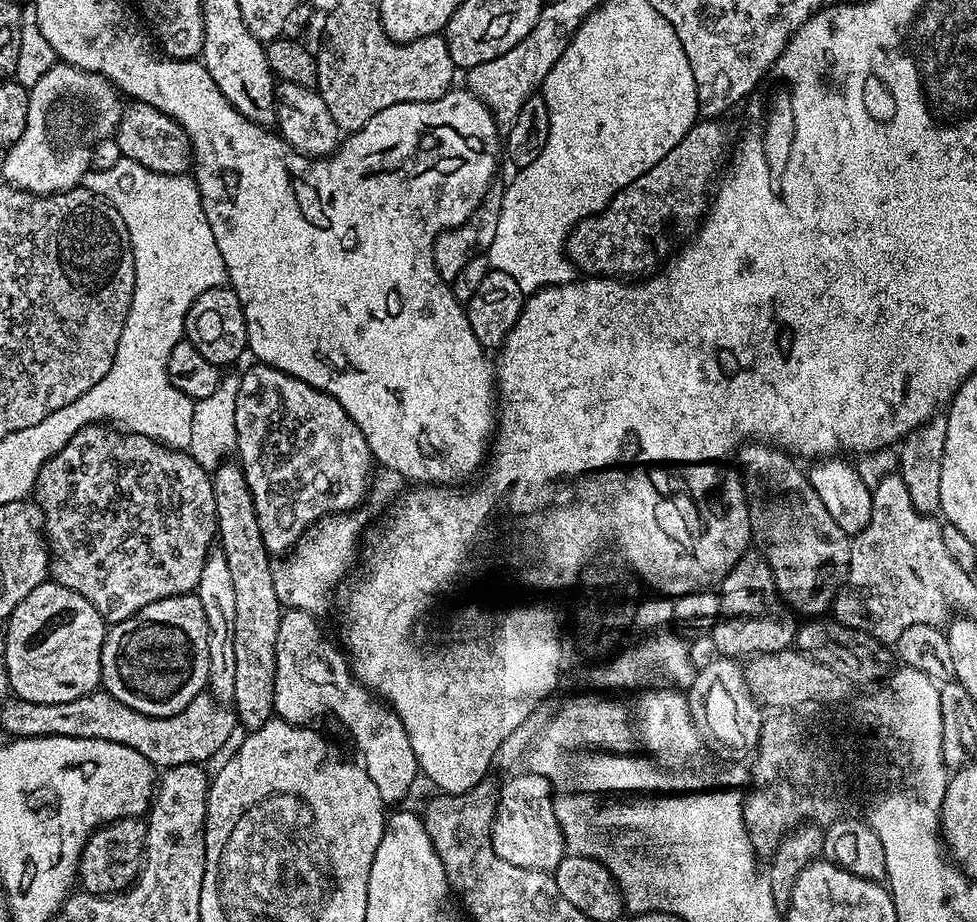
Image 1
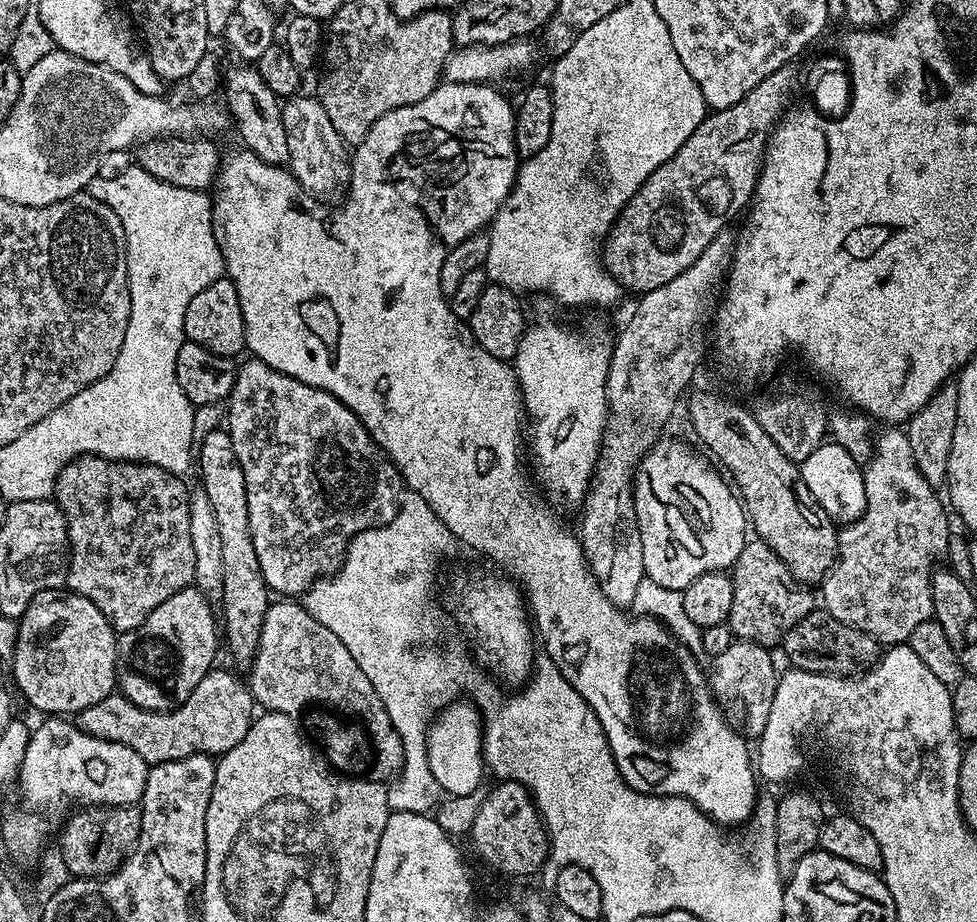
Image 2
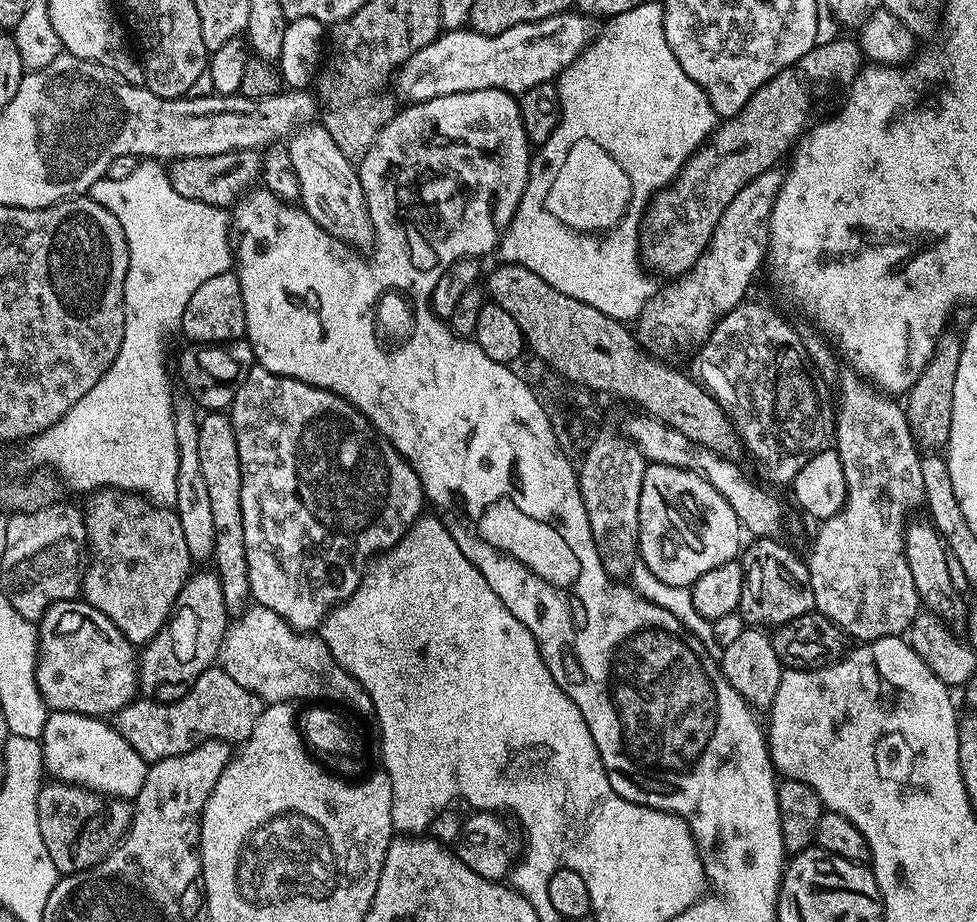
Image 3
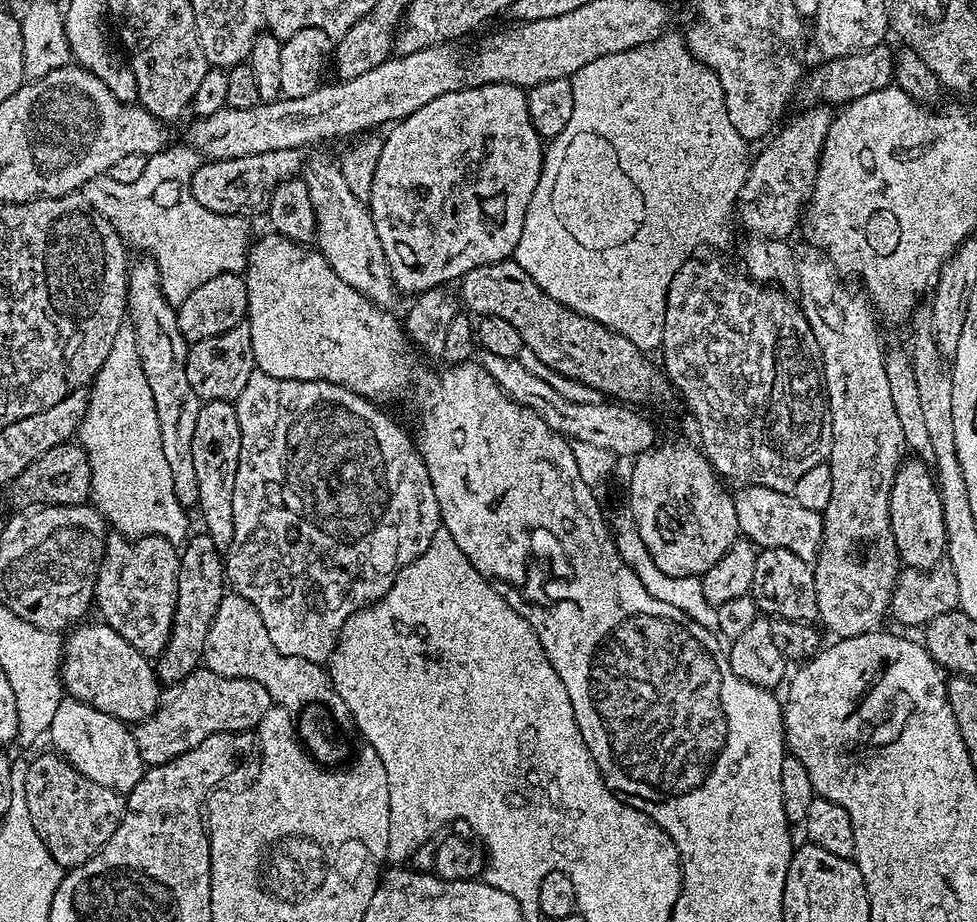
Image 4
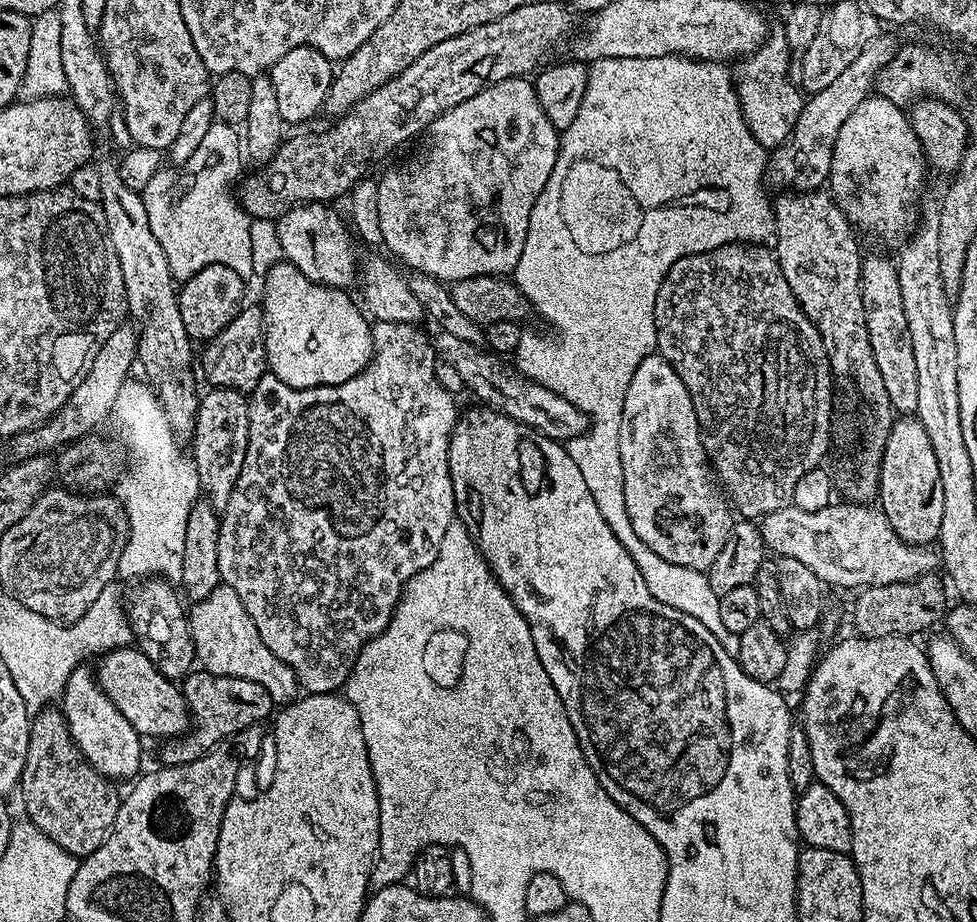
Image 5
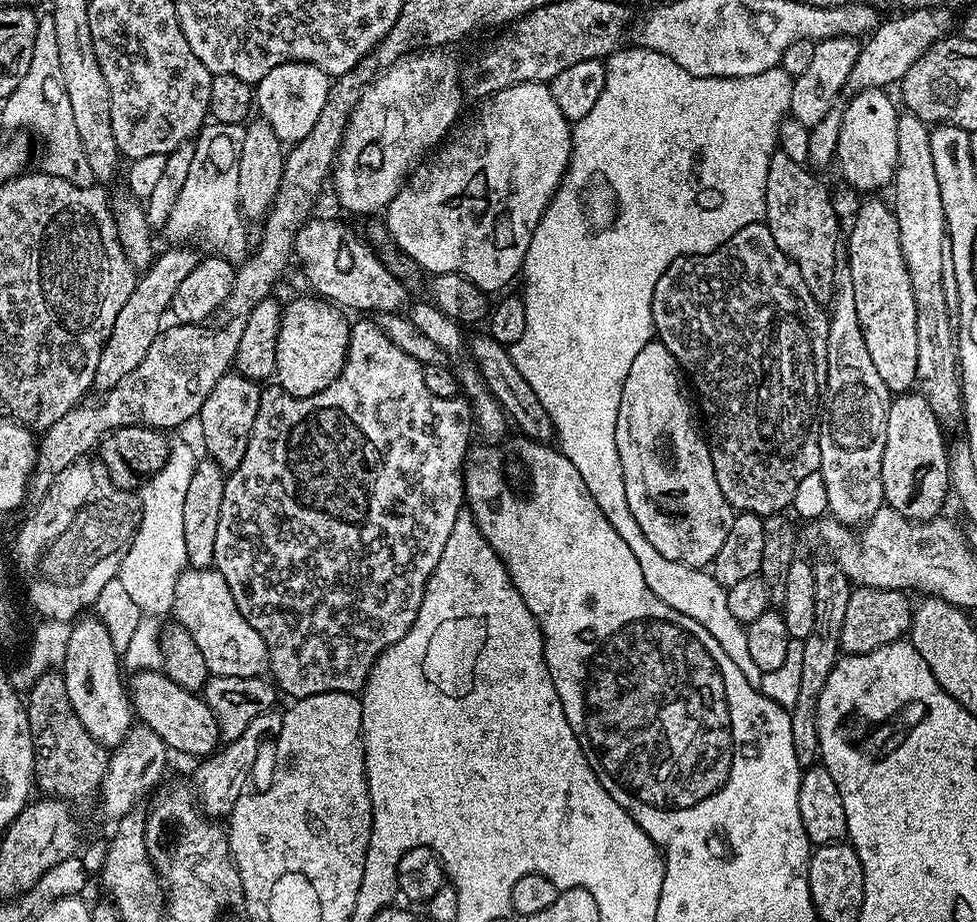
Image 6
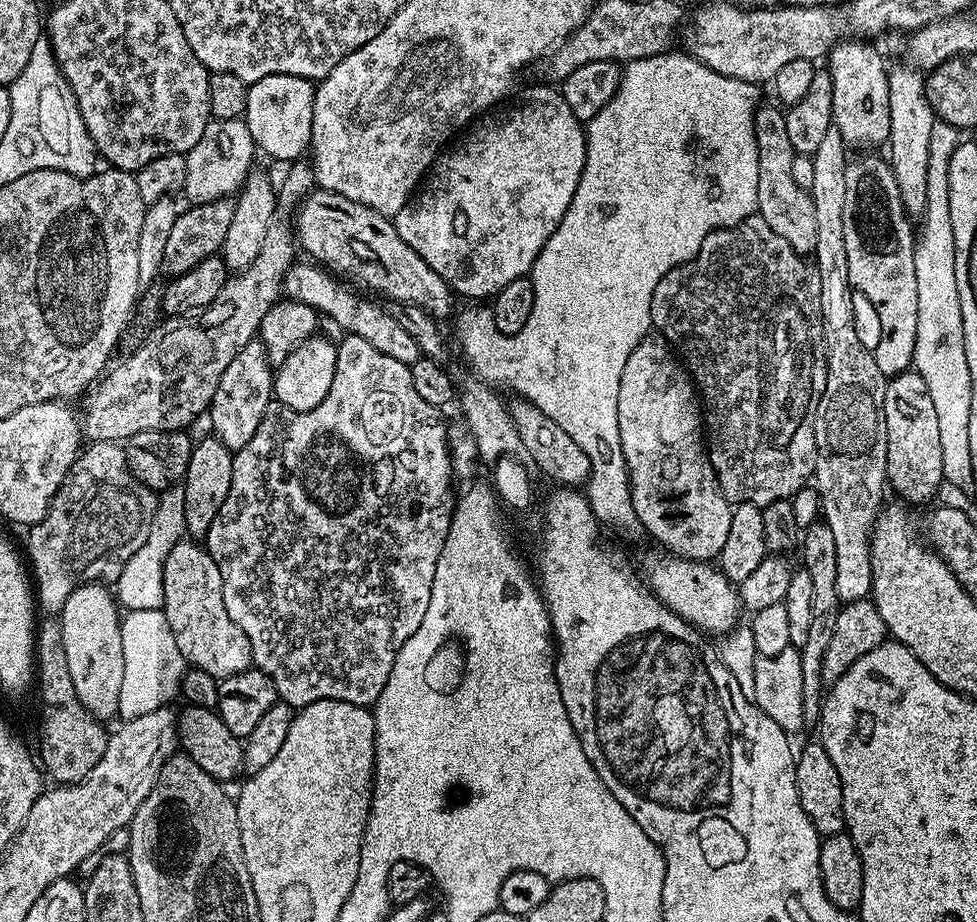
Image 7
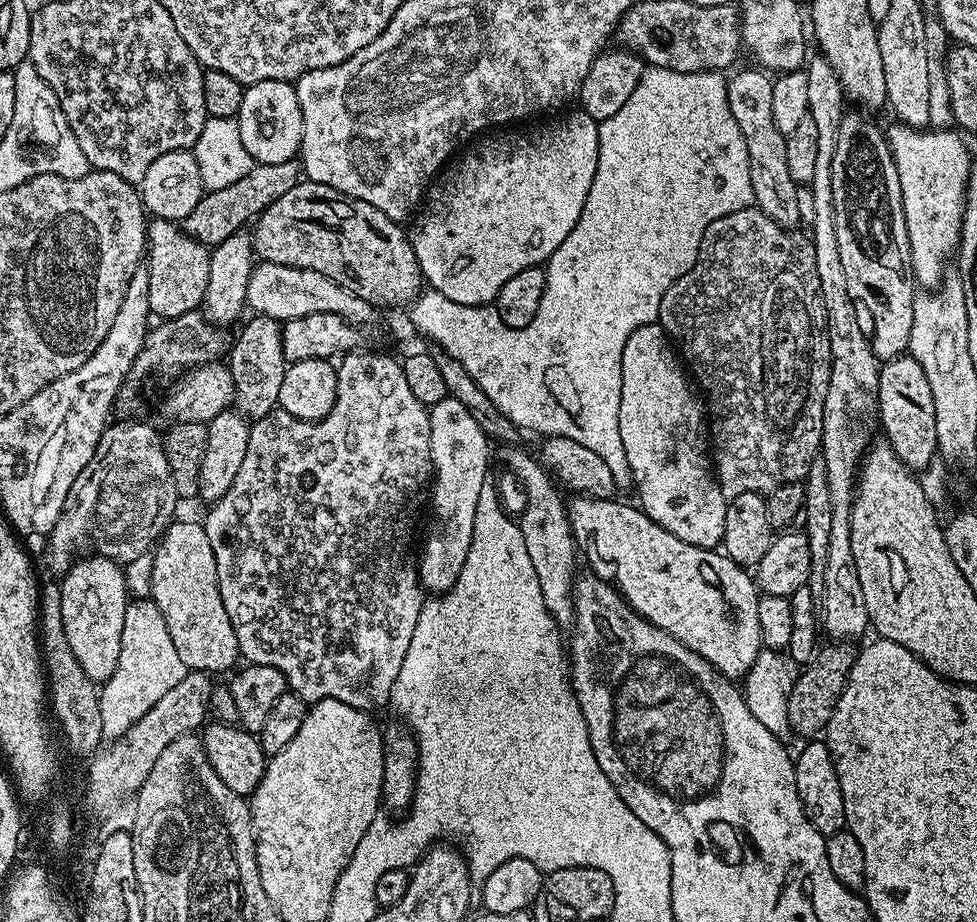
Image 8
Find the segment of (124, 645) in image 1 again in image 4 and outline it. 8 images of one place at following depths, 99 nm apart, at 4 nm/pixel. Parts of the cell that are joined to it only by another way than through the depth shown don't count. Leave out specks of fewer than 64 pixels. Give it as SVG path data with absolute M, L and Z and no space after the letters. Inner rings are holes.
M207 534L189 535L180 552L180 573L176 613L172 633L164 652L155 661L156 675L165 685L184 680L201 667L206 634L210 634L210 622L226 594L226 560Z

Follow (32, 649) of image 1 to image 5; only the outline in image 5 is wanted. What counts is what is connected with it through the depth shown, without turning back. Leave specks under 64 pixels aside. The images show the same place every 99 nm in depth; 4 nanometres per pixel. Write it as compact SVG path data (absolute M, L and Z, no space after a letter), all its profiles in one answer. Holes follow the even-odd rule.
M116 648L104 652L99 659L98 679L101 690L110 698L110 702L114 702L114 706L118 706L118 710L122 710L126 722L134 726L141 738L179 738L188 731L190 717L183 691L173 681L167 680L139 648Z

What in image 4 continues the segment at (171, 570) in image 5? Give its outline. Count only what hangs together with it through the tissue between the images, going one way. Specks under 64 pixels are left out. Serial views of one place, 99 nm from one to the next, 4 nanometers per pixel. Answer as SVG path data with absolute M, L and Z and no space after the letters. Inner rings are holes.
M125 322L118 330L118 334L114 334L114 346L110 346L106 362L101 366L95 380L91 381L88 409L86 418L82 418L80 423L78 443L90 458L91 503L119 535L129 538L161 536L174 545L187 541L190 535L189 513L174 494L170 466L166 466L166 454L162 454L162 438L158 430L154 394L150 394L150 382L146 382L146 374L142 370L142 358L138 356L136 345L136 331L131 323Z

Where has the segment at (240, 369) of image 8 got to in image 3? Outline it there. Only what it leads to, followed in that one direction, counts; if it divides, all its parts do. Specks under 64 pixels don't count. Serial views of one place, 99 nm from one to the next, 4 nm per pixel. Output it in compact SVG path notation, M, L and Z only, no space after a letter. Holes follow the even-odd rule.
M212 410L205 416L208 417L200 420L200 429L198 430L198 458L202 458L202 478L206 478L206 490L210 493L210 506L216 531L213 550L214 571L216 577L222 582L222 598L226 602L229 613L239 614L249 607L252 591L246 566L246 534L242 534L242 498L240 497L242 474L238 462L238 442L234 438L232 417L227 411Z

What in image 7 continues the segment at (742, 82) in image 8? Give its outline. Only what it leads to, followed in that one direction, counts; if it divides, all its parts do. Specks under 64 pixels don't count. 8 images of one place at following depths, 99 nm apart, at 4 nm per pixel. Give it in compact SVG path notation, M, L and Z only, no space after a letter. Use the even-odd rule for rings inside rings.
M775 103L766 104L757 107L754 118L754 136L758 142L758 216L768 223L774 234L786 238L796 252L808 254L816 247L818 230L818 222L814 222L814 202L810 193L794 182L792 160L798 153L790 146L784 112Z

